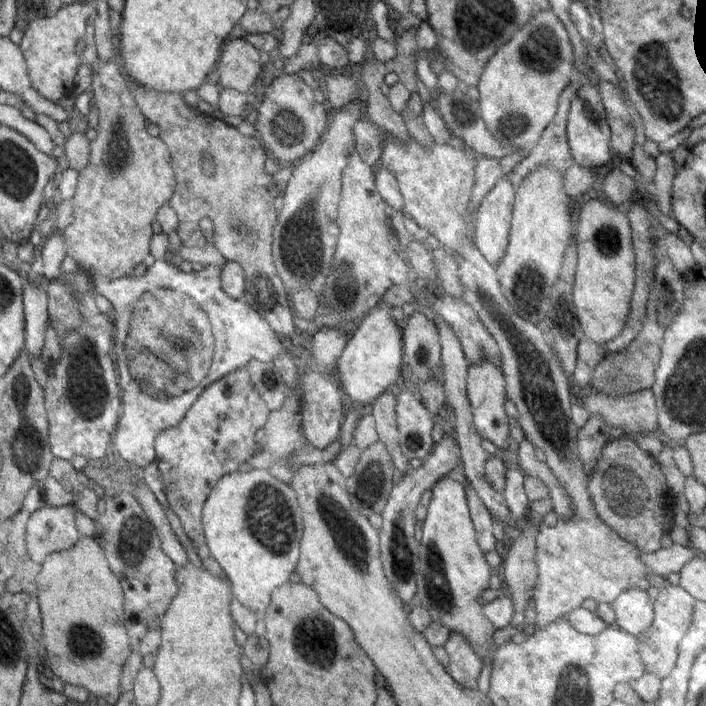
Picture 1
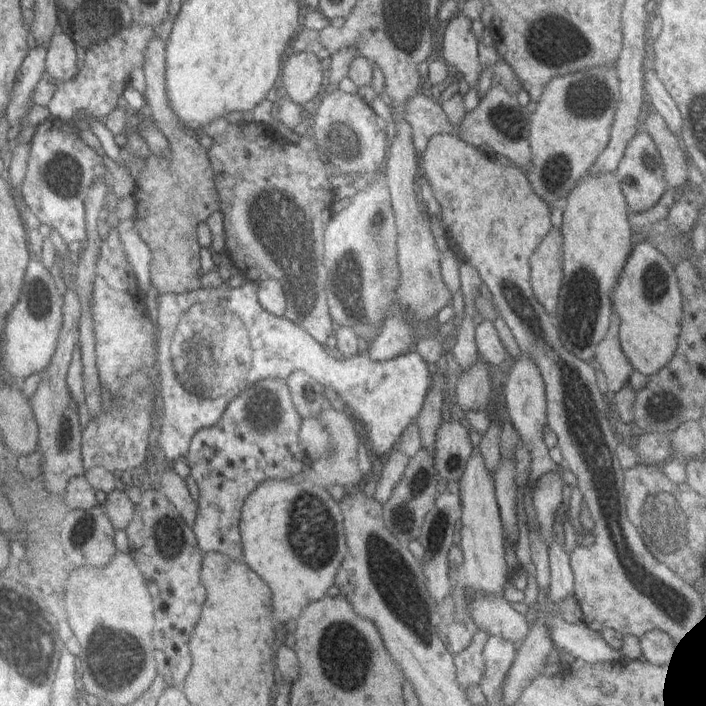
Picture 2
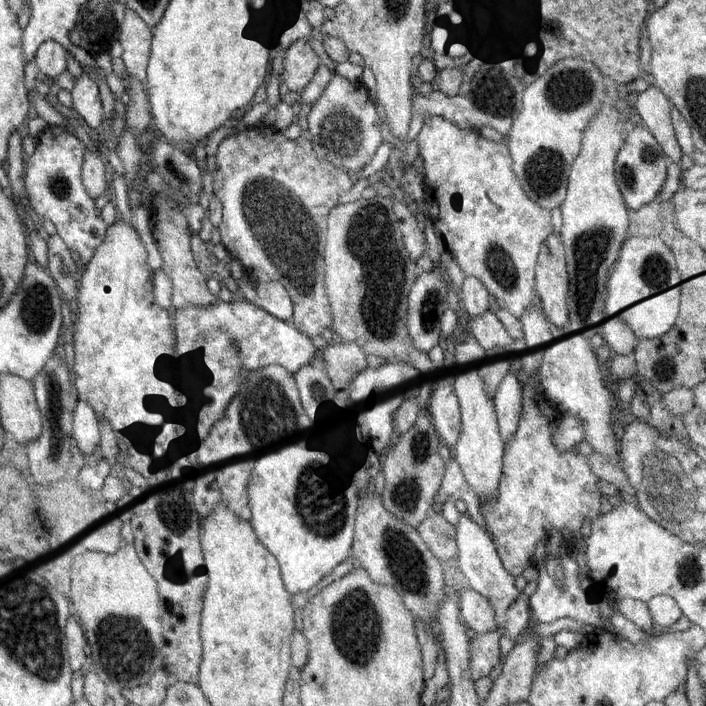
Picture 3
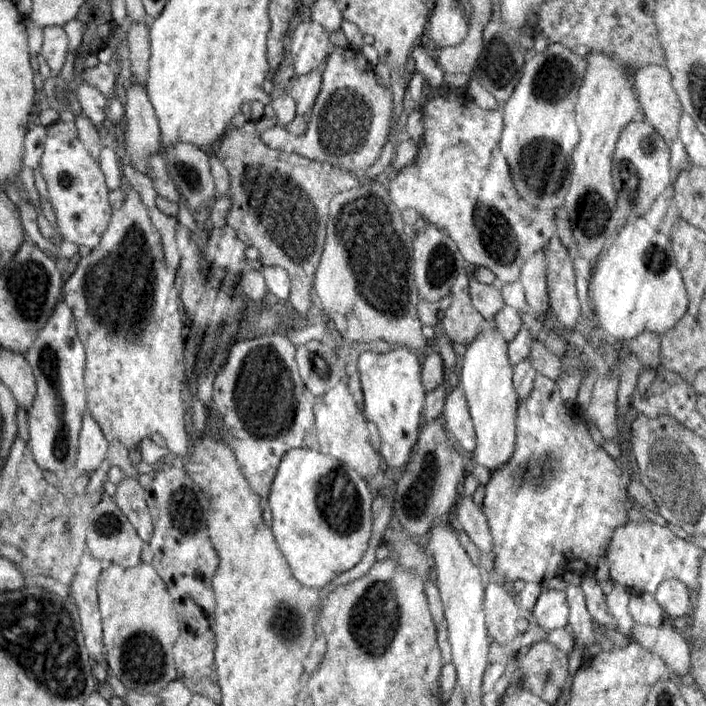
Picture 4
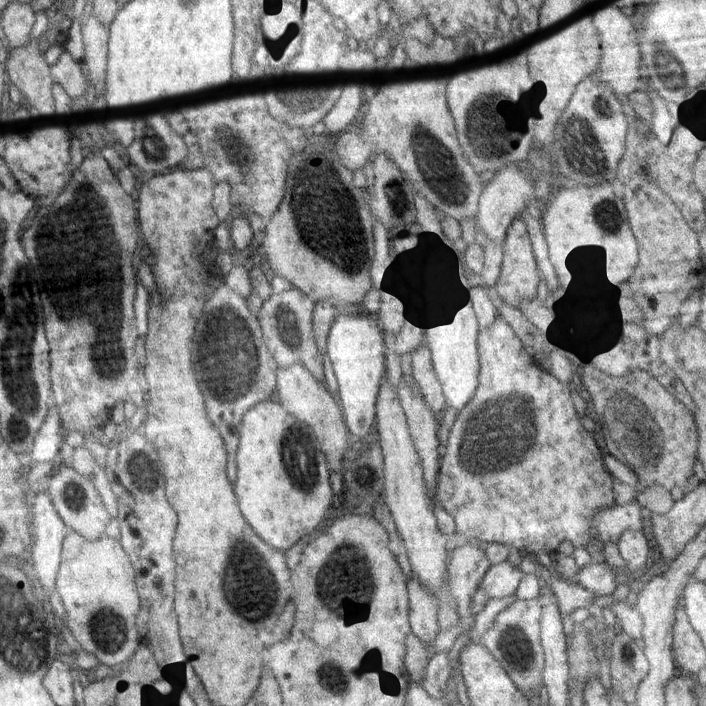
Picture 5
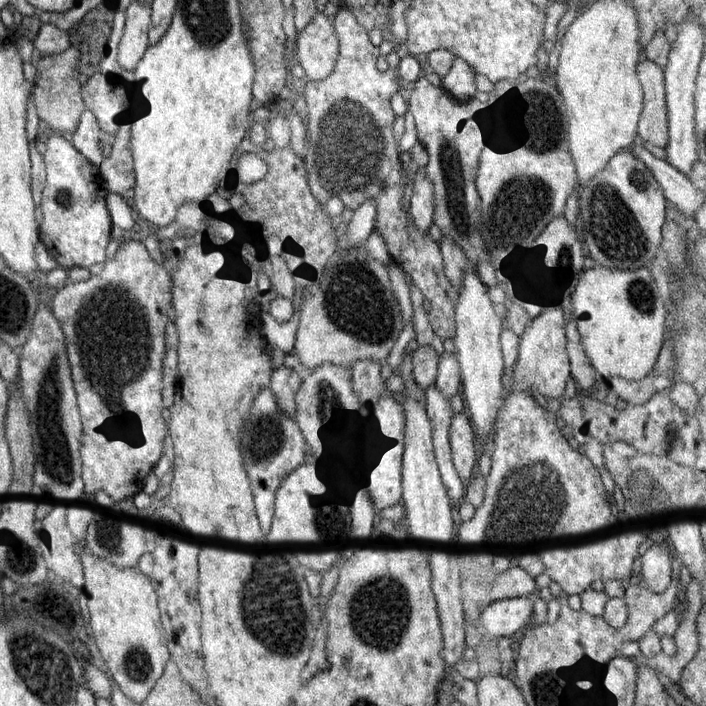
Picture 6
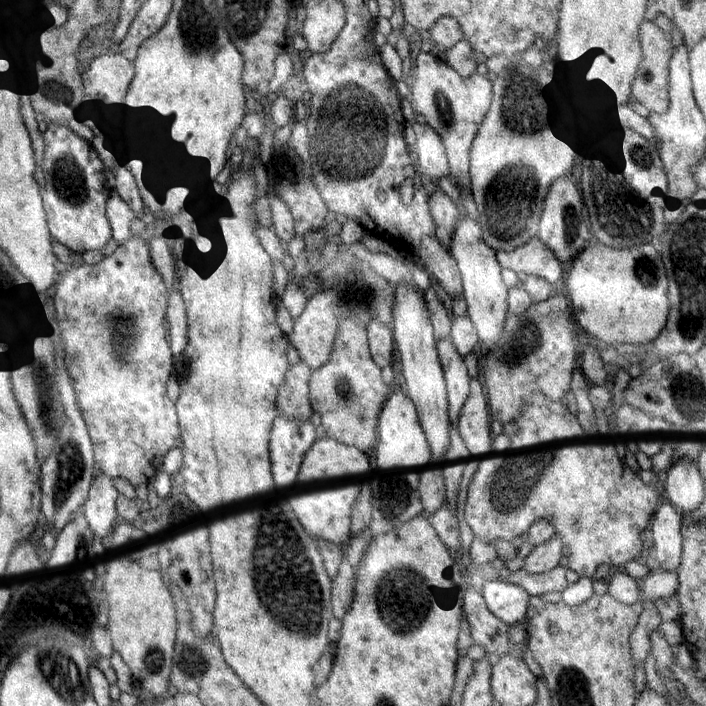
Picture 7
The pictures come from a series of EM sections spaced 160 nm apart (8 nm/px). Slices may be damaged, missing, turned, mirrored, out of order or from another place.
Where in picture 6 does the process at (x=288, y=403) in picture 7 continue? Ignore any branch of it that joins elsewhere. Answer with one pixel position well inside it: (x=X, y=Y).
(x=284, y=384)

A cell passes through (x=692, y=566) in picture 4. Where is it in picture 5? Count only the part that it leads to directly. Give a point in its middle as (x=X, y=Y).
(x=611, y=523)

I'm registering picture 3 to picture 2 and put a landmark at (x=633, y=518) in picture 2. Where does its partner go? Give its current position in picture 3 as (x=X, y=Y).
(x=637, y=483)

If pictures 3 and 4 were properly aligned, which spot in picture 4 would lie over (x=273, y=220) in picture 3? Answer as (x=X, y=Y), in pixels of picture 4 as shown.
(x=275, y=204)

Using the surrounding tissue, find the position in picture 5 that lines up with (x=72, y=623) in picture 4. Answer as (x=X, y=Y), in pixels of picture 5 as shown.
(x=35, y=587)

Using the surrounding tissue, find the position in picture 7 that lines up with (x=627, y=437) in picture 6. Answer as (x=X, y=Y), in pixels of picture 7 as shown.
(x=640, y=401)

